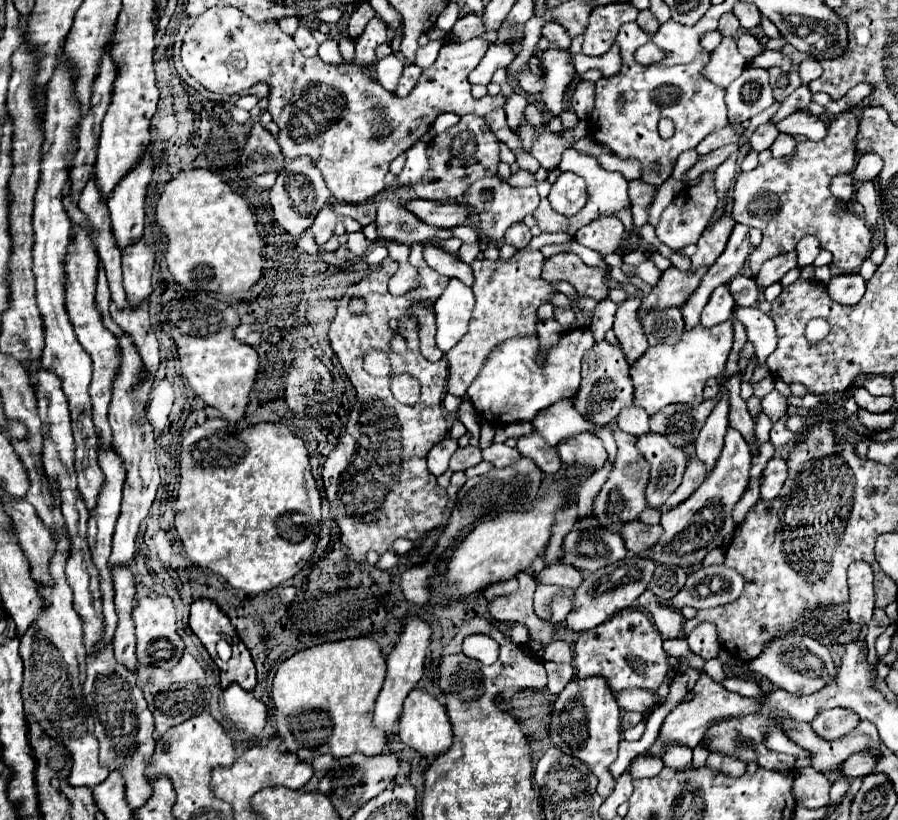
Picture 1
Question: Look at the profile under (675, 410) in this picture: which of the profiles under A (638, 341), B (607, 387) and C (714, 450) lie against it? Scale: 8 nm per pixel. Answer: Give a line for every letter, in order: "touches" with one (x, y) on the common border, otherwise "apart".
A: apart
B: apart
C: touches (706, 420)

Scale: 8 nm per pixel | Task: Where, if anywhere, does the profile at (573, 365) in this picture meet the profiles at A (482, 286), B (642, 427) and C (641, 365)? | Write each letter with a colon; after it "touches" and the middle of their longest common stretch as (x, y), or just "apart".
A: touches (507, 339)
B: apart
C: apart

